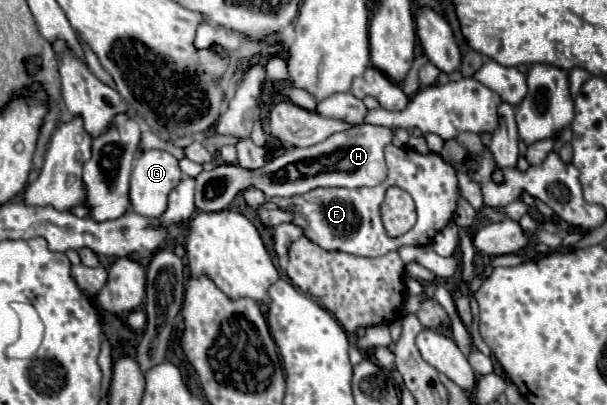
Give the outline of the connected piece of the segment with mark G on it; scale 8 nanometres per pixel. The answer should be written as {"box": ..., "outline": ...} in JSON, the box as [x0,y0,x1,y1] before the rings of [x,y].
{"box":[130,150,182,218],"outline":[[[144,150],[134,164],[132,176],[130,176],[130,204],[132,210],[140,216],[156,218],[166,210],[168,194],[172,188],[176,188],[182,180],[182,170],[178,166],[178,160],[168,154],[166,150]]]}

